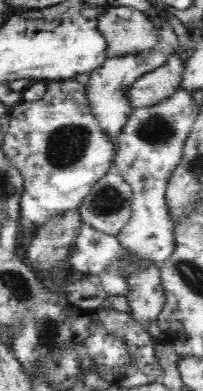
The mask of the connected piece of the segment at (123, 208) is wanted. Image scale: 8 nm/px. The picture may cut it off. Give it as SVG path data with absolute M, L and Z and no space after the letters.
M113 165L80 205L81 218L94 229L116 236L131 218L133 191Z

